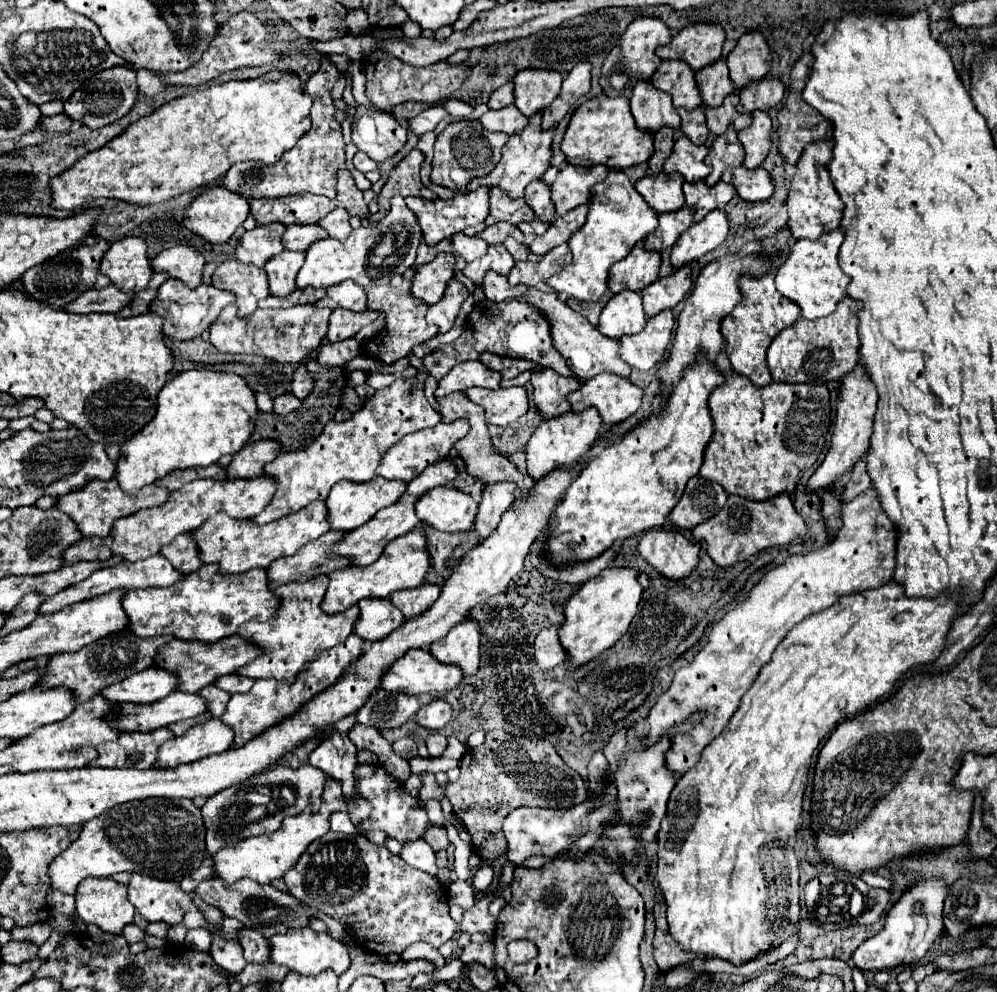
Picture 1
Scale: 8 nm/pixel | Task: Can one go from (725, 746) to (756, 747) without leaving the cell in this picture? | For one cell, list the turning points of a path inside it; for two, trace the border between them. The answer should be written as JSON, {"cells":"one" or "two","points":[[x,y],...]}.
{"cells":"one","points":[[741,745]]}

